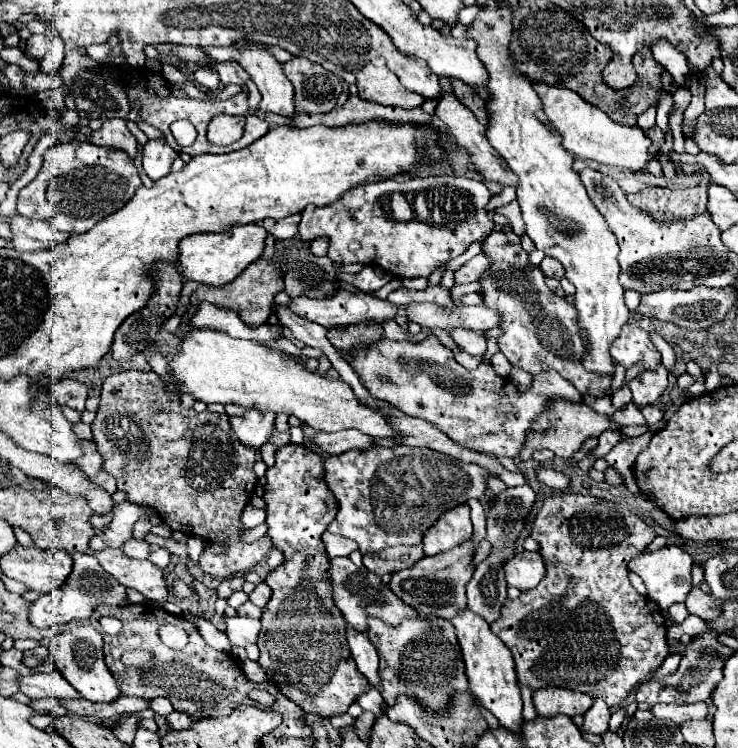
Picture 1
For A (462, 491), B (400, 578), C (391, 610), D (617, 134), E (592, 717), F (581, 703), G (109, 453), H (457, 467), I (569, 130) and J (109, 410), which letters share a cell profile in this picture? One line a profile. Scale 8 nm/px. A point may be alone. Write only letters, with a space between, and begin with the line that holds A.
A H
B
C
D I
E
F
G J

